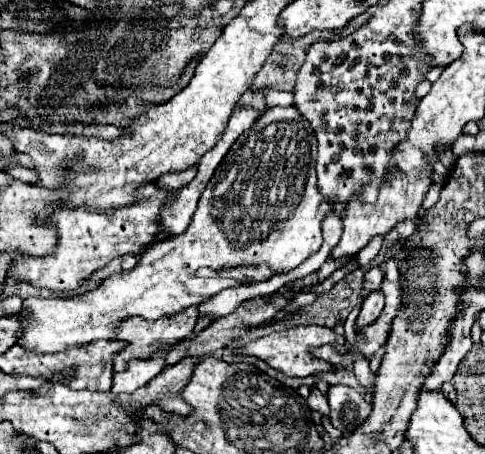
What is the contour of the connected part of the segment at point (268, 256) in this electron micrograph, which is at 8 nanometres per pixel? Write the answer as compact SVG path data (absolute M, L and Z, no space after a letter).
M270 107L264 115L244 131L236 143L230 147L216 173L208 181L198 209L192 217L192 223L182 235L168 237L164 241L156 241L150 245L138 265L128 273L118 273L104 279L96 289L86 291L78 297L62 297L62 299L34 299L28 297L22 303L20 325L22 335L18 337L18 345L26 351L44 355L66 351L72 347L80 347L84 343L96 339L110 339L114 331L114 321L124 317L140 315L148 321L156 321L164 315L182 313L188 307L196 307L208 301L212 295L220 293L228 287L240 287L242 281L236 279L202 279L196 277L200 267L210 267L214 271L222 271L228 267L258 267L266 265L274 275L282 275L298 267L302 261L312 257L322 245L320 223L322 217L332 209L328 201L316 191L316 137L306 119L300 119L296 107Z

